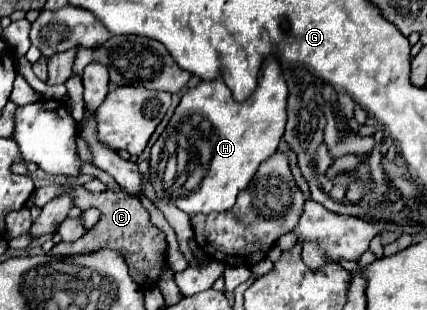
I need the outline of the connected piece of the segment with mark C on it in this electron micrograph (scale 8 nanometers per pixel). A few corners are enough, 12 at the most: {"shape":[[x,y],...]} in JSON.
{"shape":[[75,186],[78,208],[99,222],[71,244],[75,254],[109,248],[143,290],[167,270],[167,240],[139,198]]}

